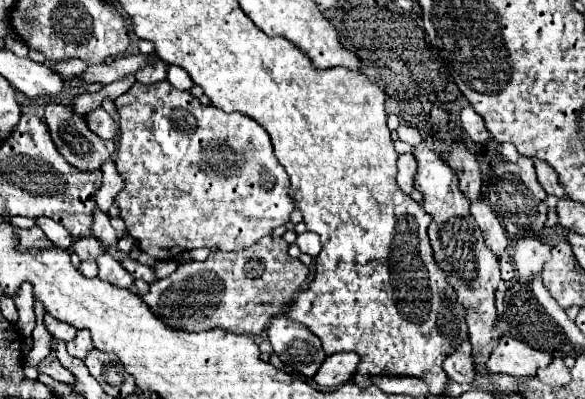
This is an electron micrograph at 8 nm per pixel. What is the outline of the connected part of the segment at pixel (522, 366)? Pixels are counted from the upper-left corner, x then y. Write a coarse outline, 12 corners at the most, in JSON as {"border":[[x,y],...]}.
{"border":[[503,336],[487,370],[533,378],[553,356]]}

